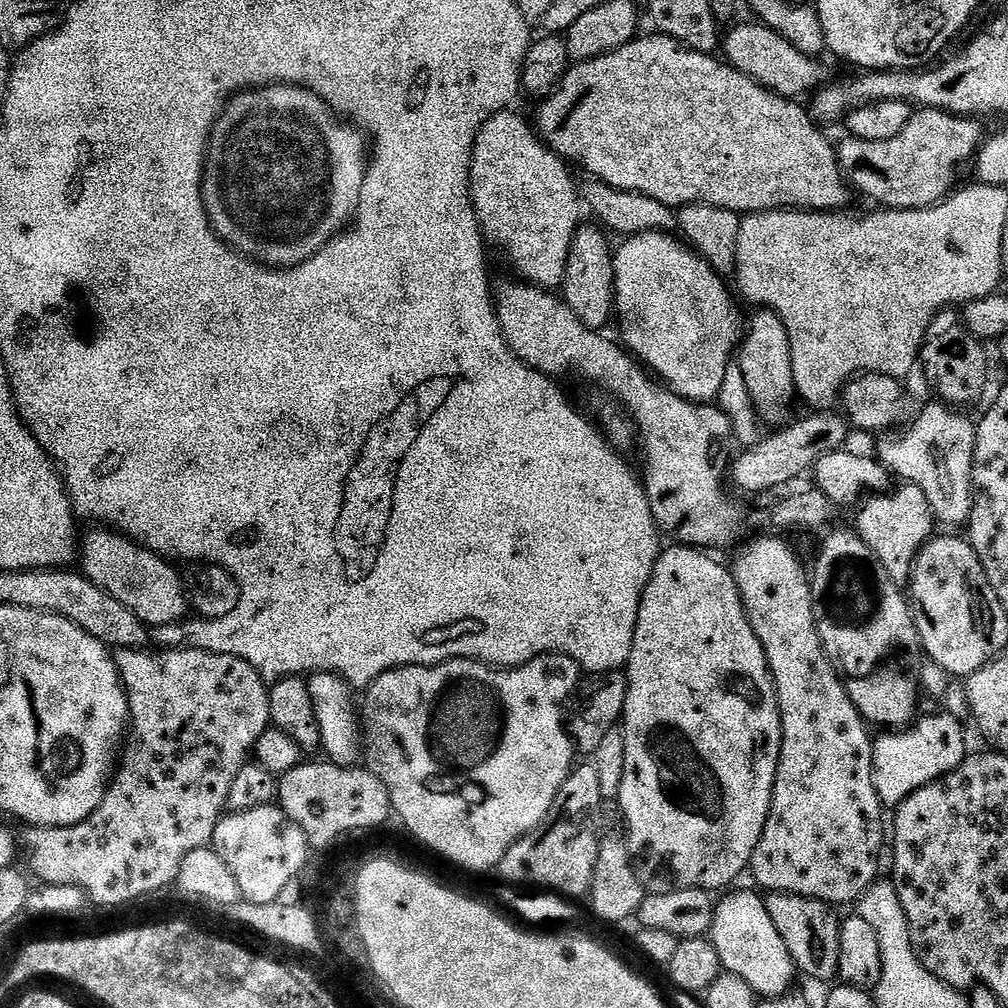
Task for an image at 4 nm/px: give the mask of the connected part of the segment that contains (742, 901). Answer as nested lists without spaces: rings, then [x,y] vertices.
[[[759,891],[731,892],[724,894],[729,896],[722,897],[715,905],[710,929],[710,939],[714,950],[718,950],[721,969],[742,978],[746,986],[755,990],[757,997],[787,995],[792,979],[798,976],[796,963],[790,958],[790,950],[786,950],[786,942],[782,942],[782,934],[778,934],[774,922],[770,922],[765,897]]]

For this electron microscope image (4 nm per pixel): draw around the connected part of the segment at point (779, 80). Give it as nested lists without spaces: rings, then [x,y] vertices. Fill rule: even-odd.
[[[761,22],[754,24],[740,24],[737,28],[727,29],[722,40],[722,52],[727,63],[746,74],[752,80],[779,96],[800,98],[803,92],[812,94],[825,83],[824,68],[819,59],[807,56],[790,42]],[[728,55],[728,56],[727,56]]]

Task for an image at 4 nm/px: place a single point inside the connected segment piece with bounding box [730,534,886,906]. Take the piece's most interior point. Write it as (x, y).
(825, 831)

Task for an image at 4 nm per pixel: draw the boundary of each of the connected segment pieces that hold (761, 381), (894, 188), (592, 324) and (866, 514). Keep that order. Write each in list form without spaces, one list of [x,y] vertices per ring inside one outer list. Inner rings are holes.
[[[760,308],[757,313],[749,324],[747,321],[747,331],[743,333],[742,343],[738,348],[738,365],[746,378],[746,386],[749,387],[750,398],[759,413],[759,419],[779,425],[779,420],[787,414],[788,407],[796,396],[790,334],[777,312],[771,312],[769,308]]]
[[[925,108],[913,111],[910,122],[906,122],[906,130],[898,134],[898,138],[886,138],[886,142],[866,142],[844,138],[838,144],[840,171],[844,179],[853,189],[856,188],[864,196],[877,200],[884,210],[918,210],[932,208],[939,204],[957,187],[956,175],[960,172],[960,164],[975,157],[986,132],[980,129],[981,121],[971,116],[955,116],[952,112],[943,112],[941,108]]]
[[[581,226],[576,230],[576,236],[572,239],[572,249],[568,255],[562,298],[568,303],[570,310],[578,314],[578,318],[586,327],[604,330],[608,319],[613,319],[614,316],[616,266],[613,245],[608,245],[609,237],[599,227],[596,228]]]
[[[908,482],[900,487],[904,488],[898,489],[896,493],[893,491],[891,494],[869,495],[859,505],[861,508],[856,516],[854,531],[863,538],[866,546],[870,546],[889,578],[894,583],[904,586],[911,581],[912,567],[916,564],[918,554],[925,544],[933,539],[934,517],[926,494],[922,494],[918,486]]]

